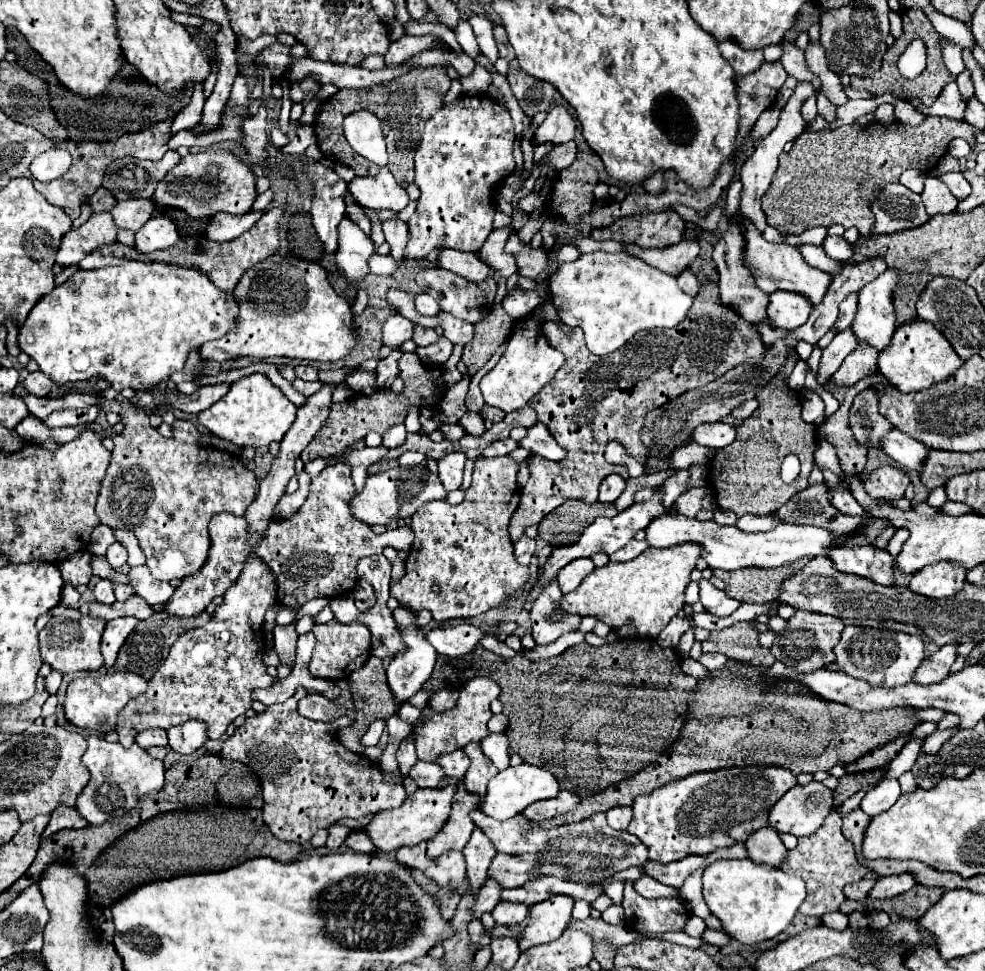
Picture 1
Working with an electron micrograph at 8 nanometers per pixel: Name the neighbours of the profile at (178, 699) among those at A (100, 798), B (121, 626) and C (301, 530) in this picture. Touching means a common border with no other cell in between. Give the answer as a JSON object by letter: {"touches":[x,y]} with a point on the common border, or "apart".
{"A":{"touches":[125,746]},"B":"apart","C":{"touches":[271,572]}}

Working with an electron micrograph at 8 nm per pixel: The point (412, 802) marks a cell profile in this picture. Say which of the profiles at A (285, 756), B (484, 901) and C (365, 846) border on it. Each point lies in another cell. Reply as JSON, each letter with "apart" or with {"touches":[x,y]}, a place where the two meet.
{"A":{"touches":[392,808]},"B":"apart","C":{"touches":[371,840]}}

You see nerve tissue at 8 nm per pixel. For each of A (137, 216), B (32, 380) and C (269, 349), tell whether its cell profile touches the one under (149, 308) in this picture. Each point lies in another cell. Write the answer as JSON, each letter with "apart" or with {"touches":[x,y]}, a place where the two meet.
{"A":"apart","B":{"touches":[49,377]},"C":{"touches":[232,324]}}

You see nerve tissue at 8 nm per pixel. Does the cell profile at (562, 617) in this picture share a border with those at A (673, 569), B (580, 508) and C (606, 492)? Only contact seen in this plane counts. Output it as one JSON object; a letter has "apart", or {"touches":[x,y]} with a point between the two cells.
{"A":{"touches":[566,610]},"B":"apart","C":"apart"}

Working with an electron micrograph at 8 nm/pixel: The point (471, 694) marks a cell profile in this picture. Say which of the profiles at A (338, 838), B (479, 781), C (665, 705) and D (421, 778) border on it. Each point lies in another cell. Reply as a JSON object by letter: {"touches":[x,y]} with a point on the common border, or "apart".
{"A":"apart","B":{"touches":[470,742]},"C":{"touches":[487,678]},"D":{"touches":[426,761]}}

